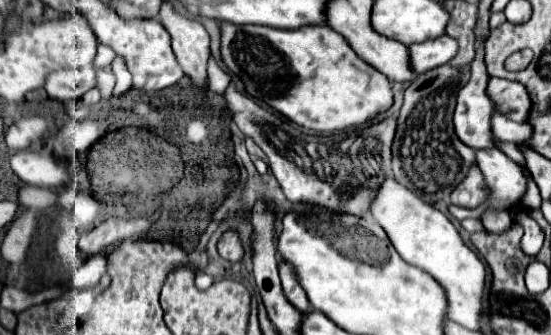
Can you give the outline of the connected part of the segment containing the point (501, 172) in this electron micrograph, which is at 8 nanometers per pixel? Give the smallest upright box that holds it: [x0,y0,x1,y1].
[449,147,525,219]

